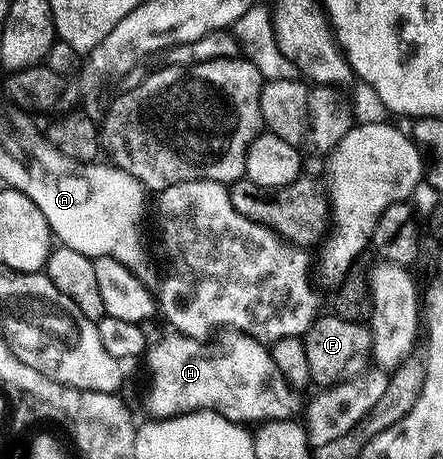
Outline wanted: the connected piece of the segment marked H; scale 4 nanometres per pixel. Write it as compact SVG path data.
M174 332L168 333L168 338L163 338L159 343L152 345L145 355L145 363L147 362L147 370L151 373L151 387L147 390L147 410L152 419L166 420L168 418L175 418L179 414L191 414L194 410L213 410L216 414L225 416L231 422L238 422L240 424L262 424L264 422L277 422L285 420L286 418L294 419L295 414L300 413L301 404L299 408L299 398L301 398L300 391L294 390L292 386L285 380L285 376L281 376L281 368L277 368L277 364L273 364L273 356L270 349L264 343L257 342L253 338L246 336L223 336L220 342L216 340L200 340L197 338L187 338L184 334L177 334Z

